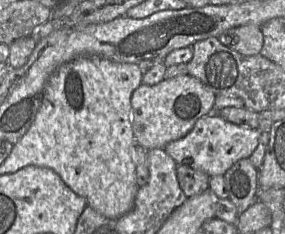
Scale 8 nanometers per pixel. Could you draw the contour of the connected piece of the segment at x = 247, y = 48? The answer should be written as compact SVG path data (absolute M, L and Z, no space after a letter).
M254 24L230 28L218 39L230 49L248 56L260 54L264 43L261 27Z

